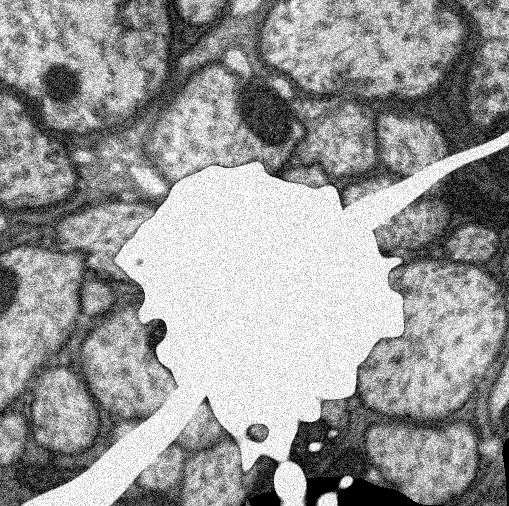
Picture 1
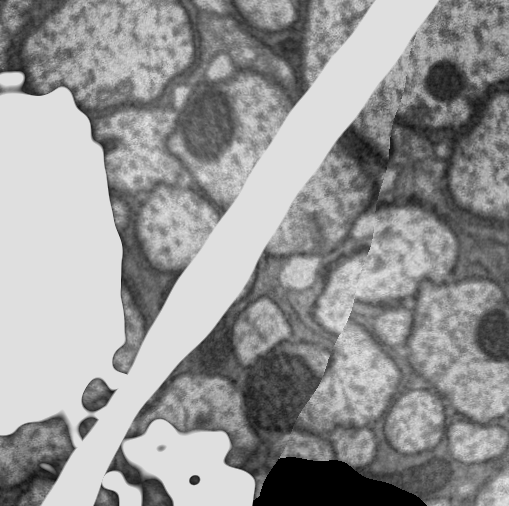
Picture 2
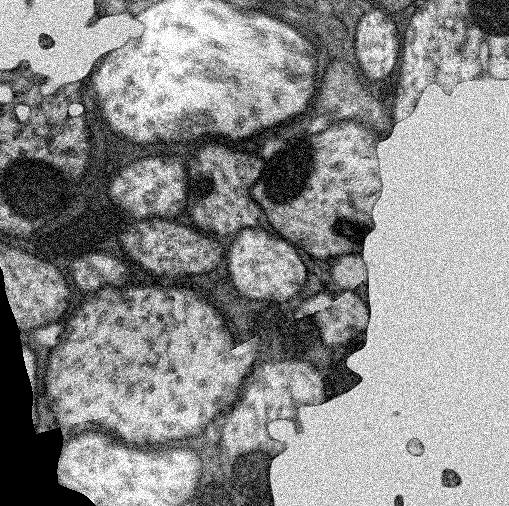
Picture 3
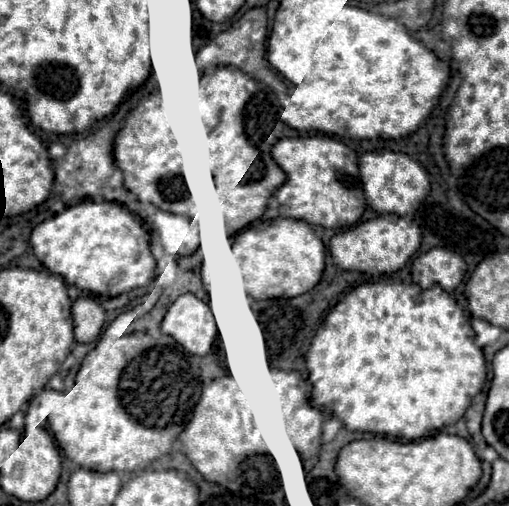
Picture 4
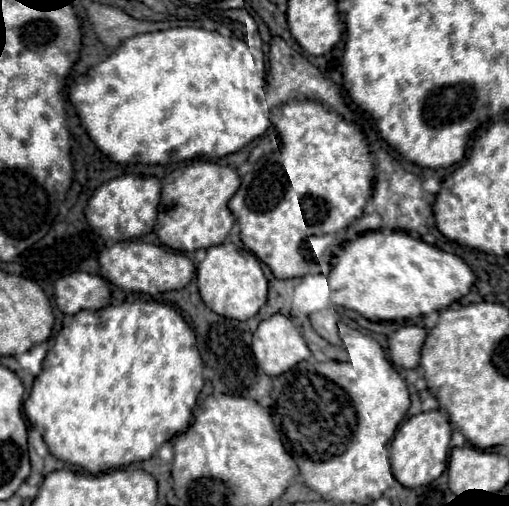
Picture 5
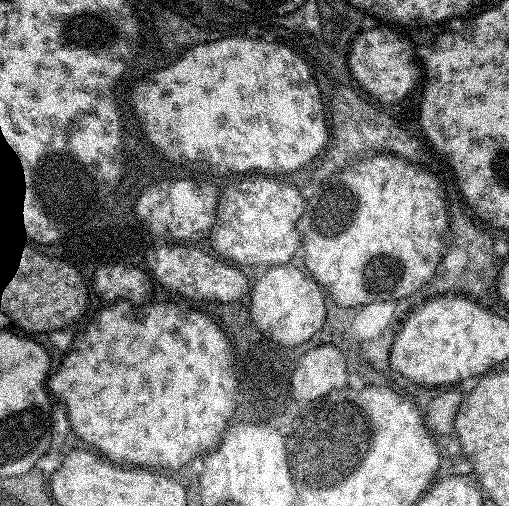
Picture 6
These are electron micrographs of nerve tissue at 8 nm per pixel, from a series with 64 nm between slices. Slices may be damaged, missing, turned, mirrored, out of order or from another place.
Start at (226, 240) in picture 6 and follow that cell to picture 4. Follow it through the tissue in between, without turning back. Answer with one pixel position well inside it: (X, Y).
(325, 189)

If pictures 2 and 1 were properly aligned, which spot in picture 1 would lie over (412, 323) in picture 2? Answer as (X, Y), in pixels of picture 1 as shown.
(76, 291)

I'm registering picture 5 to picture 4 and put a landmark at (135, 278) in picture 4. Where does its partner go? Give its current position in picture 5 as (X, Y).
(346, 300)

